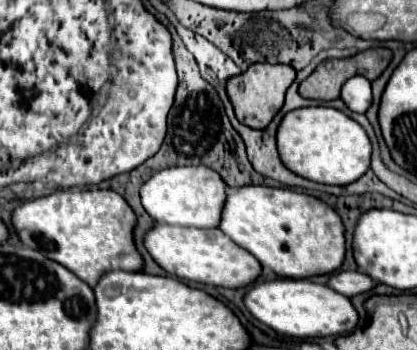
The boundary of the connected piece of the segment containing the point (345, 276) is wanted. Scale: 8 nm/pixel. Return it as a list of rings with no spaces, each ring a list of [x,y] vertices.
[[[337,271],[329,277],[329,283],[327,283],[333,291],[341,293],[341,295],[347,295],[347,297],[353,297],[357,293],[365,293],[369,291],[375,281],[361,273],[361,271]]]

